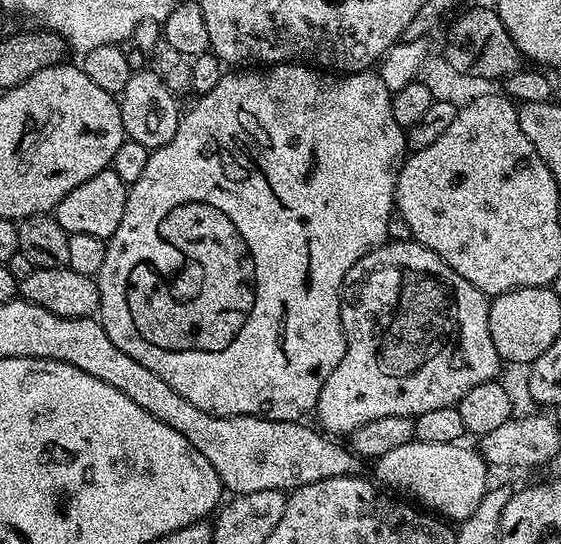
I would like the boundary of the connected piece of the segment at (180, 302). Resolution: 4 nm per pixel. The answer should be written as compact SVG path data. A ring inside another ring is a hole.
M289 62L287 64L274 64L271 66L260 66L256 72L244 72L248 70L228 70L224 77L210 90L195 102L192 109L185 111L178 122L178 130L174 130L174 138L166 142L166 146L153 148L149 151L146 170L142 170L142 178L134 182L128 189L126 198L126 214L122 214L122 222L118 222L118 230L109 236L106 243L106 259L102 261L102 270L96 275L95 282L100 291L100 307L98 319L100 325L110 334L110 342L122 350L122 354L130 354L134 362L142 362L146 370L154 370L162 382L174 386L186 402L194 402L198 410L206 410L215 416L267 416L270 420L294 420L299 421L304 415L311 413L318 402L318 394L322 394L322 386L330 374L342 362L346 354L346 338L342 330L342 318L340 317L340 290L344 286L344 279L358 261L368 252L373 252L389 239L387 234L387 223L394 213L396 202L396 179L400 173L400 165L406 159L406 132L398 122L394 122L394 110L392 109L392 93L388 91L386 82L372 70L363 72L350 72L347 74L333 74L328 70L321 70L315 66L309 66L304 62Z

